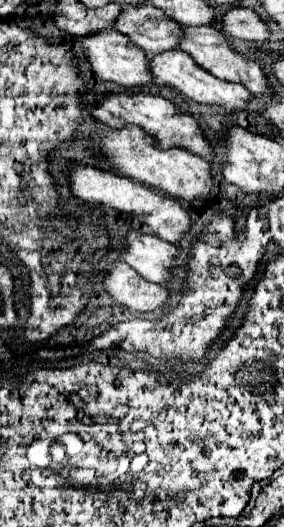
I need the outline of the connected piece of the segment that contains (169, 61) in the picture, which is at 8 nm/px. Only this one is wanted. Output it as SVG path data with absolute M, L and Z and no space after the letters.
M175 49L175 51L169 51L169 53L165 51L163 55L155 55L151 59L151 71L153 71L153 75L155 75L155 79L159 83L171 85L171 87L179 89L187 99L191 99L195 103L201 103L201 105L217 105L217 107L223 107L227 113L247 111L247 103L253 97L243 85L231 83L231 81L221 81L221 79L213 77L203 67L199 67L191 59L191 55L187 55L181 49Z

